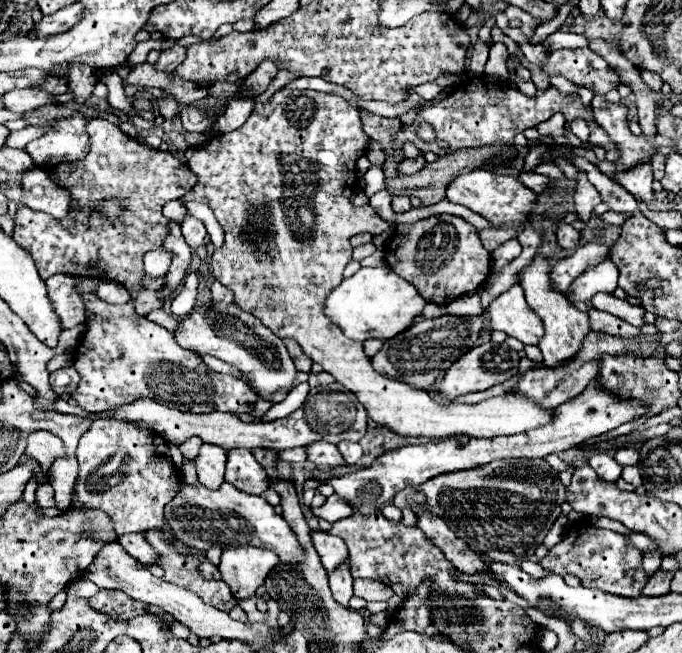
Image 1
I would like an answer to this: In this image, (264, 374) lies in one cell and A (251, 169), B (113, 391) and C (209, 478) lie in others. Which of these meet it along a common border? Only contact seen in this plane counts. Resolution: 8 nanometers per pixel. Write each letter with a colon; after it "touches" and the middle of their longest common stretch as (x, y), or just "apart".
A: touches (269, 328)
B: touches (181, 346)
C: apart

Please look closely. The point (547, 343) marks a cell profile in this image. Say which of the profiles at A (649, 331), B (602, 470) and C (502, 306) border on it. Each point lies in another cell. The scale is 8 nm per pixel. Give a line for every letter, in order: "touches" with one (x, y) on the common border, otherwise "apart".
A: touches (572, 355)
B: apart
C: touches (533, 311)

